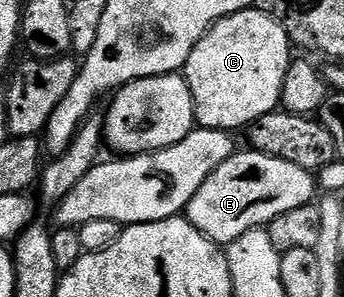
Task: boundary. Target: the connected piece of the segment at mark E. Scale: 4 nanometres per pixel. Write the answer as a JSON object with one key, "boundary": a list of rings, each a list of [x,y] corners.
{"boundary":[[[235,152],[233,157],[220,163],[220,167],[204,179],[200,191],[192,195],[184,210],[190,224],[223,247],[248,231],[269,226],[276,215],[284,215],[284,211],[292,211],[292,207],[304,207],[315,200],[316,177],[311,170],[288,163],[282,157],[245,152]]]}

